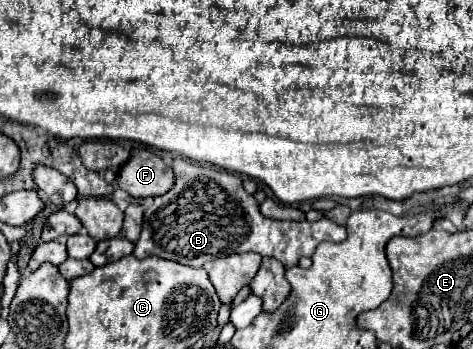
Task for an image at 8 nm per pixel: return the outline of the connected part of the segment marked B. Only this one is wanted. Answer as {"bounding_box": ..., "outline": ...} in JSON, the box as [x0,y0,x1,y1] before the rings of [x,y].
{"bounding_box":[134,156,346,268],"outline":[[[180,156],[172,160],[172,170],[174,188],[156,196],[154,204],[144,212],[142,234],[134,248],[136,258],[156,254],[180,264],[204,266],[220,254],[258,252],[260,256],[274,256],[290,268],[296,266],[302,256],[312,256],[320,242],[342,242],[346,238],[346,228],[328,218],[316,222],[264,218],[256,198],[242,188],[242,180],[232,172],[216,170],[206,164],[194,164]]]}

